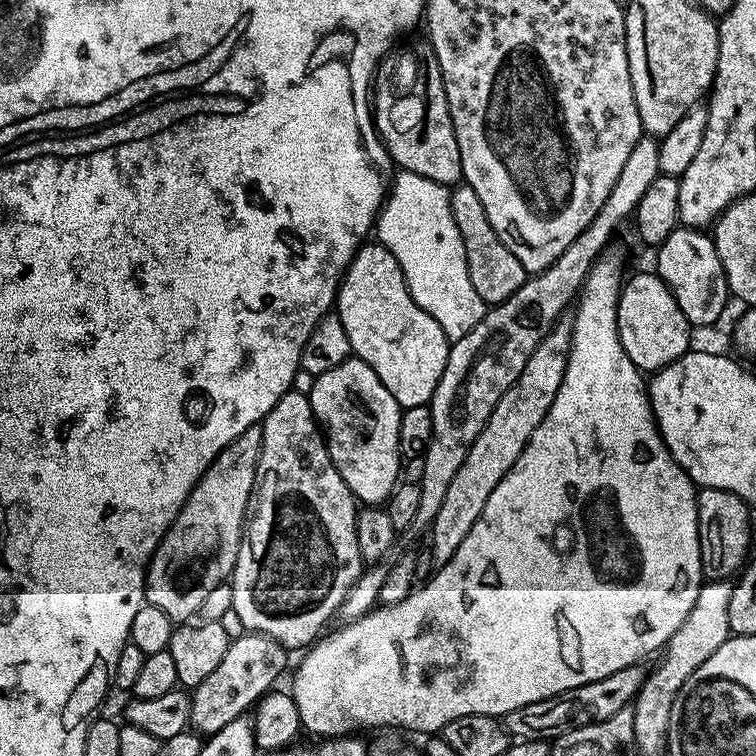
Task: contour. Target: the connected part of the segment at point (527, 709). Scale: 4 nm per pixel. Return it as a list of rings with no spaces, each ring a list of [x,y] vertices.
[[[637,662],[622,670],[614,670],[614,674],[606,674],[606,678],[598,678],[598,682],[586,682],[586,686],[574,686],[574,690],[566,690],[561,696],[551,696],[542,702],[530,702],[530,706],[518,706],[518,710],[510,710],[502,718],[504,729],[508,731],[509,737],[517,741],[543,740],[562,736],[573,728],[614,718],[618,710],[631,705],[638,690],[644,685],[646,675],[644,666],[643,663]]]

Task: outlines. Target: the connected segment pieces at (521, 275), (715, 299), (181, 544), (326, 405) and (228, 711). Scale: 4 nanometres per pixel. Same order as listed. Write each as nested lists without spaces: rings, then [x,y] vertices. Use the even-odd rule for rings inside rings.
[[[463,182],[455,185],[450,192],[450,210],[454,214],[454,226],[458,226],[466,246],[466,266],[478,298],[482,298],[488,306],[501,304],[524,284],[530,273],[524,269],[522,262],[518,262],[518,258],[514,258],[514,254],[510,254],[510,250],[506,250],[494,226],[490,226],[490,218],[486,218],[486,210],[474,186]]]
[[[678,226],[670,238],[666,238],[666,242],[658,245],[655,252],[654,271],[662,278],[662,282],[666,282],[670,294],[674,294],[674,302],[678,302],[678,310],[686,314],[689,325],[714,323],[730,301],[730,293],[711,235],[699,228]]]
[[[263,427],[242,430],[242,434],[238,434],[238,438],[234,438],[234,442],[230,442],[230,446],[226,446],[222,454],[218,454],[218,458],[214,458],[202,478],[192,487],[182,510],[176,515],[176,521],[160,539],[160,545],[156,547],[152,561],[148,564],[148,575],[144,578],[144,599],[147,603],[158,606],[158,610],[162,610],[162,614],[169,616],[173,622],[191,621],[209,597],[210,590],[231,577],[240,544],[244,540],[246,517],[254,496],[256,471],[260,468],[260,451],[263,445]]]
[[[350,358],[315,377],[306,395],[328,442],[328,453],[352,495],[364,506],[380,506],[397,487],[402,455],[399,424],[402,409],[366,362]]]
[[[248,632],[231,641],[218,670],[214,670],[214,674],[210,674],[210,678],[191,693],[191,727],[197,733],[211,734],[234,722],[234,718],[245,715],[275,685],[272,683],[283,674],[288,656],[289,649],[283,648],[277,640],[256,632]]]

